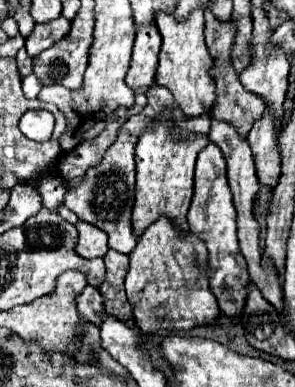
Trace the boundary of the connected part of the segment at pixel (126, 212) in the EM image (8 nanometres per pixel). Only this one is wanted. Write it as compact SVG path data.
M152 85L148 89L148 105L142 109L142 113L130 117L120 133L118 139L114 141L114 145L106 151L102 163L98 167L88 169L84 181L80 183L78 189L72 189L66 193L66 201L64 205L74 211L78 215L78 219L88 221L92 225L96 225L98 229L108 233L108 247L130 255L132 247L136 247L136 235L132 233L132 207L134 207L134 149L136 149L136 139L140 139L140 131L144 131L148 127L148 123L152 123L152 119L156 119L156 115L160 115L160 111L164 111L164 107L170 107L172 111L172 119L176 119L176 127L184 129L184 131L192 131L196 135L208 135L210 131L210 117L202 115L196 119L178 119L178 105L174 103L172 93L166 87L158 87Z

